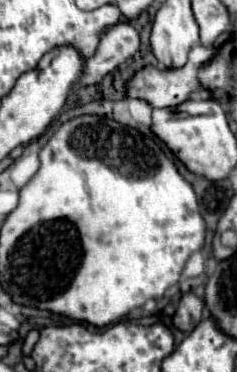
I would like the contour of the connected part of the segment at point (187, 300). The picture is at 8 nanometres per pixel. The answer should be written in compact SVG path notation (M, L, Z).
M185 293L175 311L173 325L183 333L191 333L193 327L197 327L197 323L201 321L201 317L203 317L203 299L195 297L193 293Z

